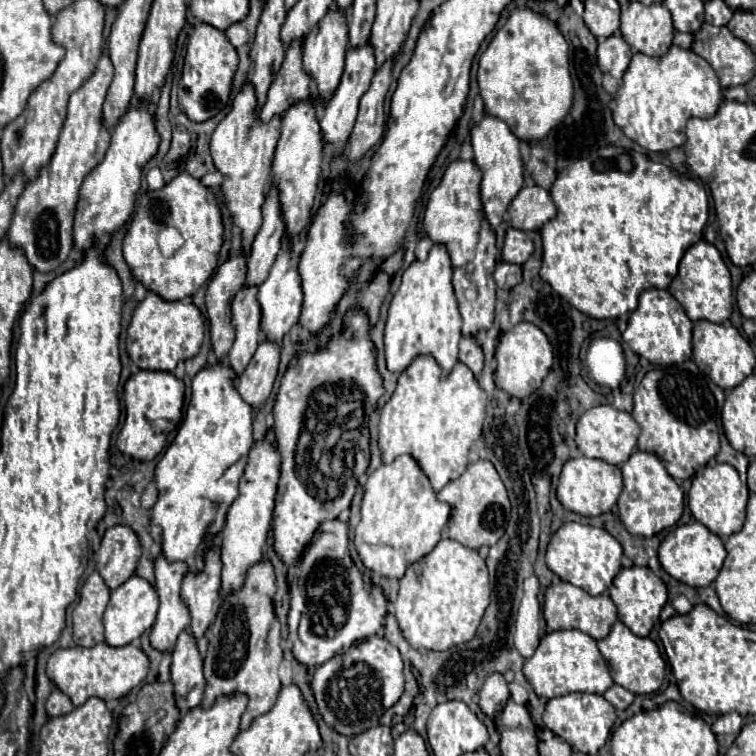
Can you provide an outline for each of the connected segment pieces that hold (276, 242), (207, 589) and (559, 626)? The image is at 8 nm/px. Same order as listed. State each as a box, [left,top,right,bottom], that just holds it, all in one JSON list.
[[246,187,284,287],[182,549,220,641],[544,583,616,641]]

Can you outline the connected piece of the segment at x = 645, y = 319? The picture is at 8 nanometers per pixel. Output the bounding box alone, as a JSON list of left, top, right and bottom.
[622,289,692,365]

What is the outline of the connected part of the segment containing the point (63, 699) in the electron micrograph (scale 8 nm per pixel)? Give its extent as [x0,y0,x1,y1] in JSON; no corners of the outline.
[46,689,74,717]

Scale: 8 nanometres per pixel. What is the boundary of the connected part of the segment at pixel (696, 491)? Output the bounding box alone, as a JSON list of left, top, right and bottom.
[688,463,748,537]

